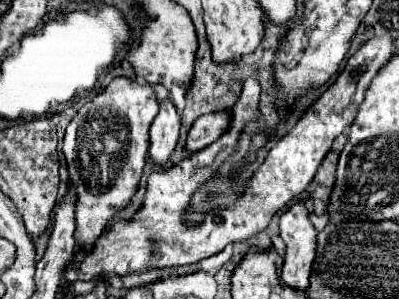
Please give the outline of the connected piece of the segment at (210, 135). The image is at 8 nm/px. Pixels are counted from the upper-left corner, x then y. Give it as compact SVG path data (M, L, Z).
M220 110L220 112L198 118L190 128L186 148L190 152L206 148L226 132L226 126L230 126L230 110Z

